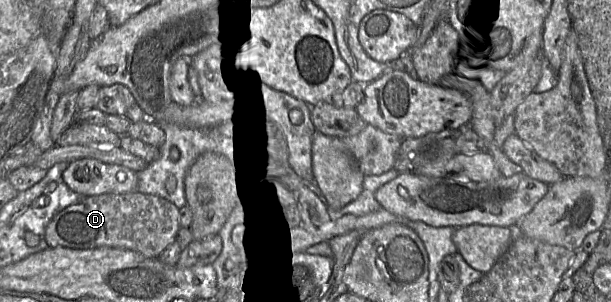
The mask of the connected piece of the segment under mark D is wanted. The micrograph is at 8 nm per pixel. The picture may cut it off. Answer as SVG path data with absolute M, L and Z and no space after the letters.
M141 192L104 193L85 197L79 203L55 214L45 229L44 238L49 247L93 249L107 246L132 250L149 258L158 258L167 246L176 241L180 228L180 209L164 198Z

